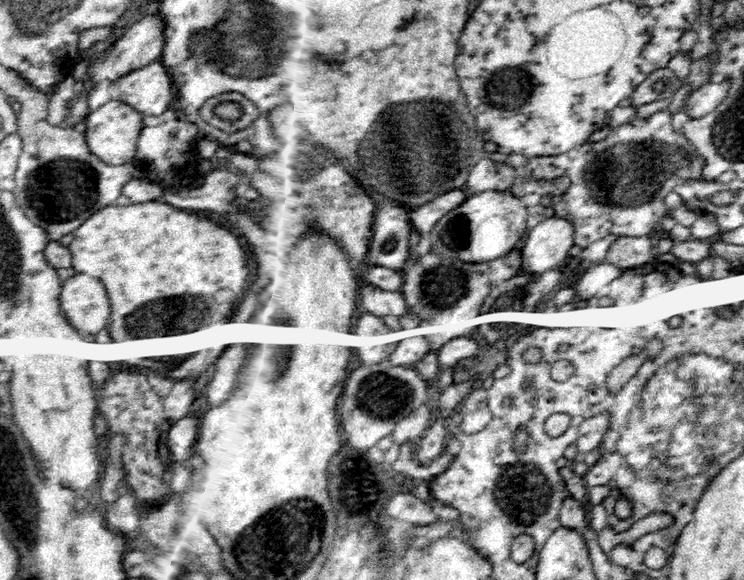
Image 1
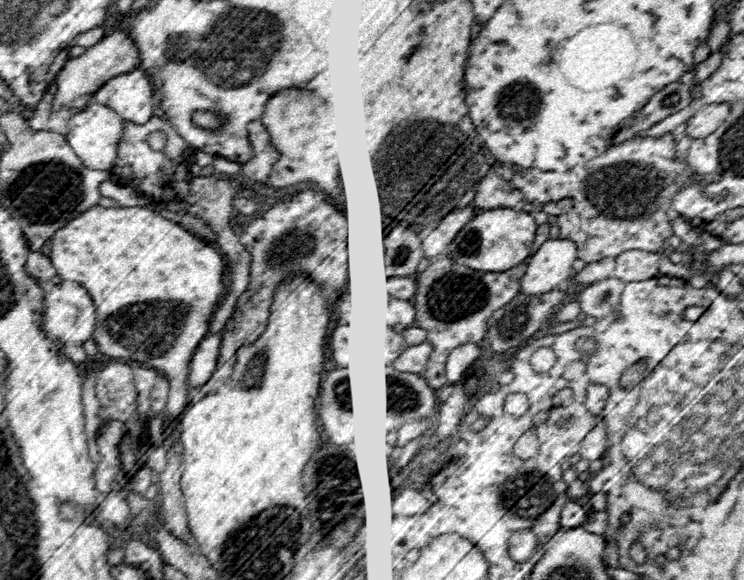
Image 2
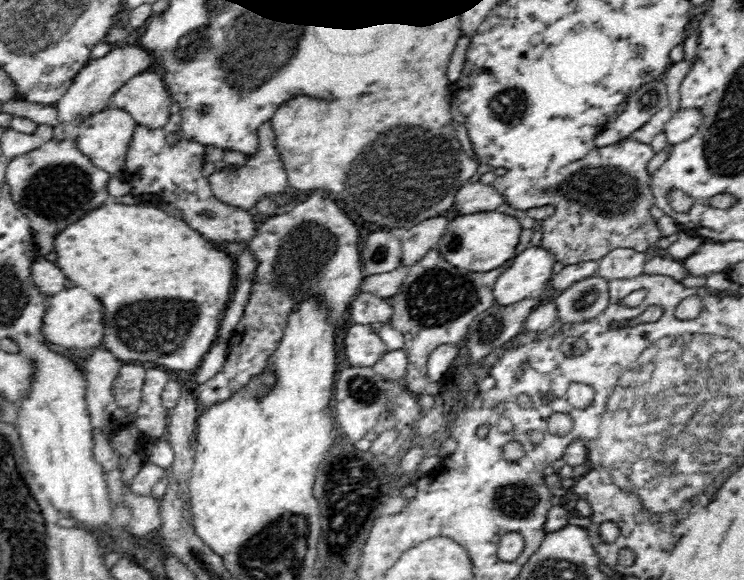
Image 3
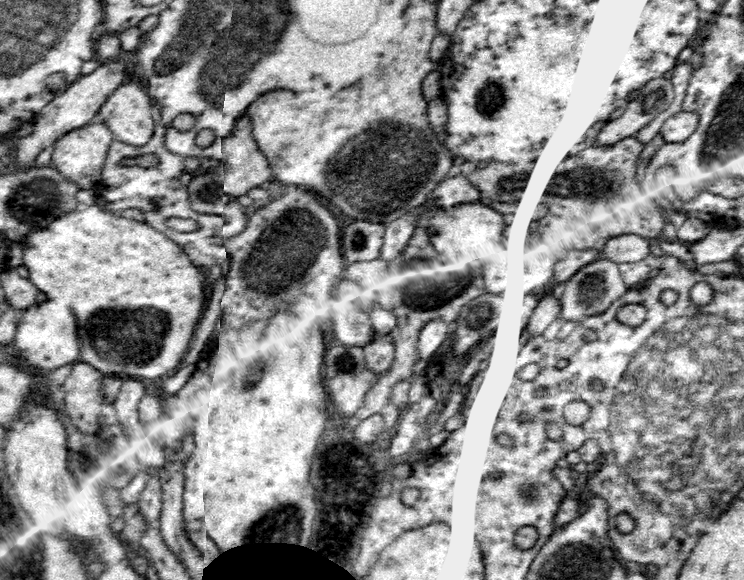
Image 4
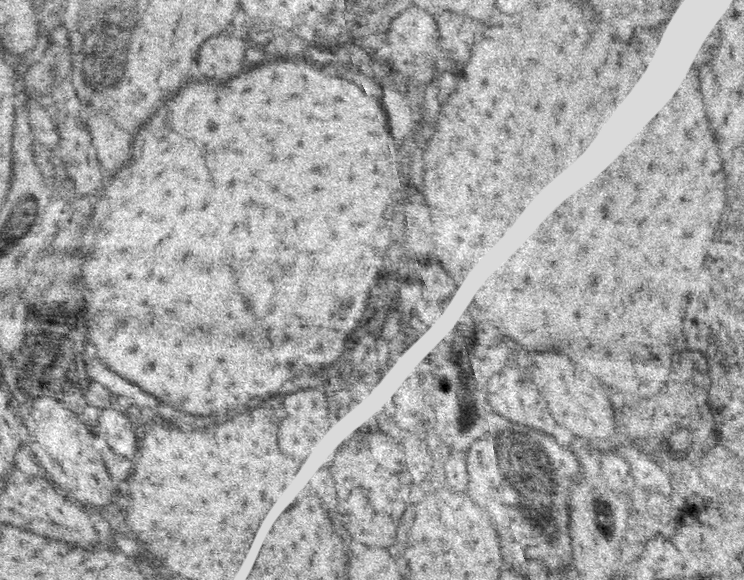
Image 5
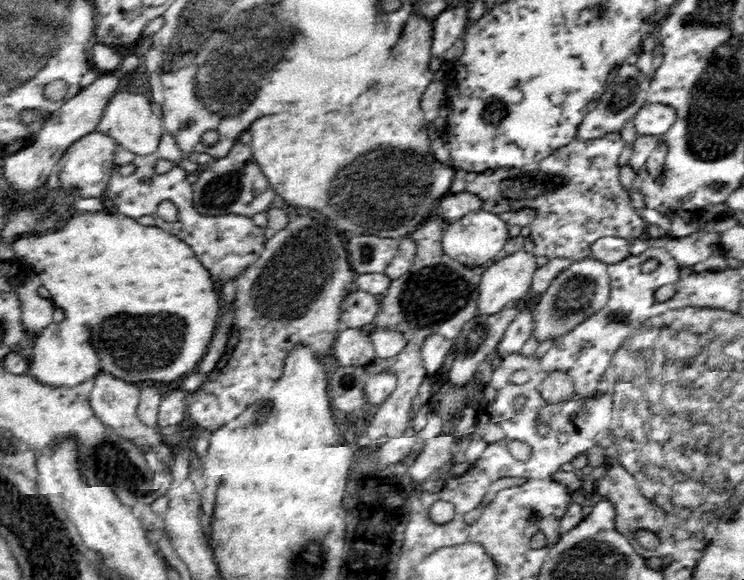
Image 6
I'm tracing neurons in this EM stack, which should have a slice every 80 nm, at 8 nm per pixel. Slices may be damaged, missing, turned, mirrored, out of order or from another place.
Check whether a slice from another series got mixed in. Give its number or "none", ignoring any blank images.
5

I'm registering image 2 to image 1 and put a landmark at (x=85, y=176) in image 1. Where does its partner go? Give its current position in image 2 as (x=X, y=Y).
(x=72, y=177)

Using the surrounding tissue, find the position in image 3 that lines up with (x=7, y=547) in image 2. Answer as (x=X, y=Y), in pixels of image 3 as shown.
(x=14, y=547)

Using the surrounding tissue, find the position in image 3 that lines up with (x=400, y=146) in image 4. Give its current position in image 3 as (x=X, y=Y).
(x=416, y=157)

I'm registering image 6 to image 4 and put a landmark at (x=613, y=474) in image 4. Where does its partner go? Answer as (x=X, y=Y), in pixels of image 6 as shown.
(x=624, y=470)

